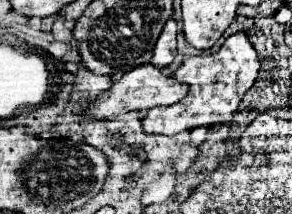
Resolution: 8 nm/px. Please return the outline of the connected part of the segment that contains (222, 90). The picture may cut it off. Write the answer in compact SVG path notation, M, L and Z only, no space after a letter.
M244 32L232 34L226 38L222 48L216 54L208 56L190 56L182 66L172 74L178 82L188 84L188 96L170 108L154 108L142 118L142 128L146 134L164 134L176 136L184 130L194 130L200 126L220 126L230 124L242 96L252 88L260 70L260 60L256 50L248 42Z

